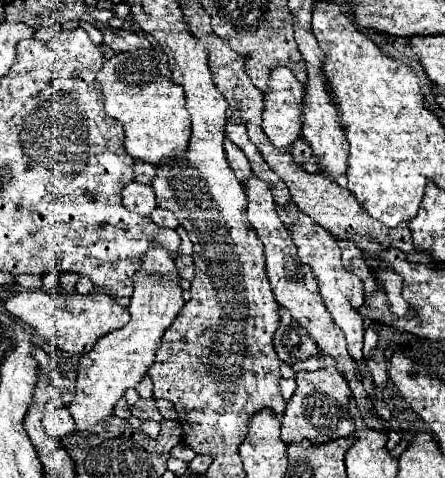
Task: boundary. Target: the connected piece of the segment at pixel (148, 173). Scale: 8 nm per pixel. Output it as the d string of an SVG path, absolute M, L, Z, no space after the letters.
M136 161L134 175L136 175L136 181L138 181L138 183L150 185L150 183L152 183L152 179L154 179L154 175L156 175L156 165L146 163L146 161Z

